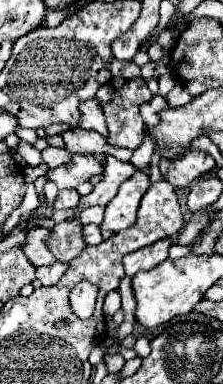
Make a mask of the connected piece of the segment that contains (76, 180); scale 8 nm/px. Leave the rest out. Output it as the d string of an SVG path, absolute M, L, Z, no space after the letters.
M74 154L68 164L50 170L48 178L58 184L58 190L66 190L76 188L80 182L102 174L102 170L104 166L94 154Z

